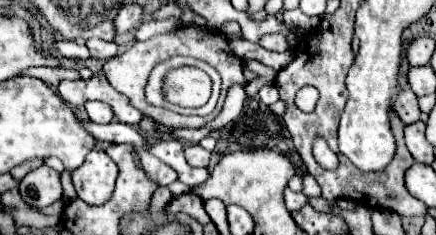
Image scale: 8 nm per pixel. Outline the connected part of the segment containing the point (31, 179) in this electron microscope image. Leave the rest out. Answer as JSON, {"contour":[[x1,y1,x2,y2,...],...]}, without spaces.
{"contour":[[39,166,31,170,21,182,19,182,21,198,37,208,45,208,57,200,63,198,63,188,59,182,59,172,55,172,49,166]]}

